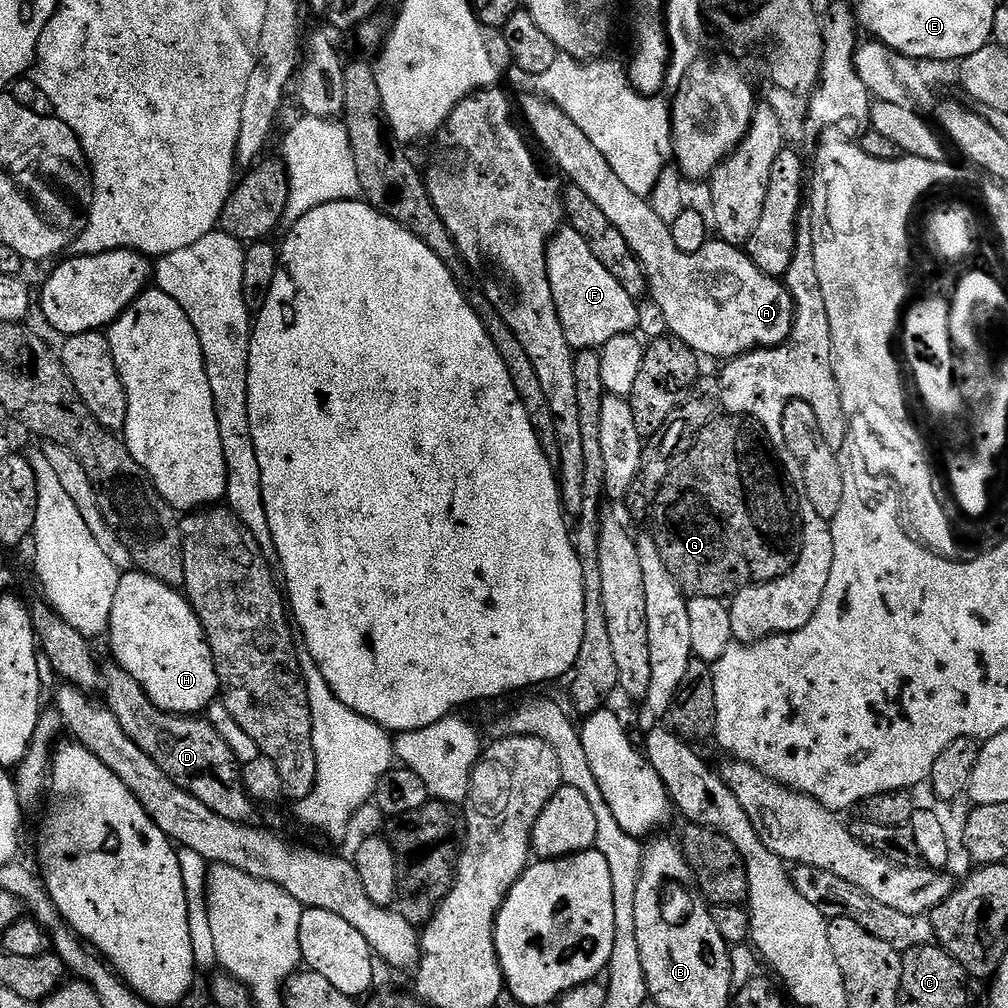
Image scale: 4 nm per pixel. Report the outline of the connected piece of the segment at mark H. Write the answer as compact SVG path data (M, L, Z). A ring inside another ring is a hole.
M139 570L125 571L120 577L118 594L115 595L114 610L110 614L110 626L106 633L106 640L112 643L111 659L119 664L122 670L126 670L126 674L130 674L130 678L134 678L134 682L138 682L138 686L142 686L142 690L150 698L150 702L154 702L154 706L158 706L164 712L172 712L176 716L195 716L203 713L203 708L210 707L215 700L217 703L218 693L220 692L220 679L216 673L212 651L208 645L208 639L204 633L204 627L202 626L200 617L193 610L192 603L189 602L183 591L172 588L169 584L163 584L158 578L147 576L146 573Z

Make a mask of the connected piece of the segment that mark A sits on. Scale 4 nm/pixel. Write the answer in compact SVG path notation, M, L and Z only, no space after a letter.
M524 96L518 100L518 112L527 131L534 138L536 135L541 146L552 155L553 162L572 179L574 187L585 192L602 209L602 214L606 214L606 218L610 218L610 222L618 226L618 234L626 238L630 250L634 250L644 268L650 299L662 308L671 335L690 346L701 357L717 356L720 362L755 352L758 348L776 348L788 341L794 319L792 295L777 277L767 276L762 270L758 270L751 255L743 247L712 238L702 246L702 250L692 256L678 250L678 246L674 246L674 234L670 225L662 222L658 214L654 214L651 203L645 197L634 194L634 190L629 190L619 180L610 162L606 162L606 157L594 147L594 142L590 142L590 138L586 138L586 134L582 134L578 126L574 126L574 121L565 114L557 101L555 104L544 96Z

